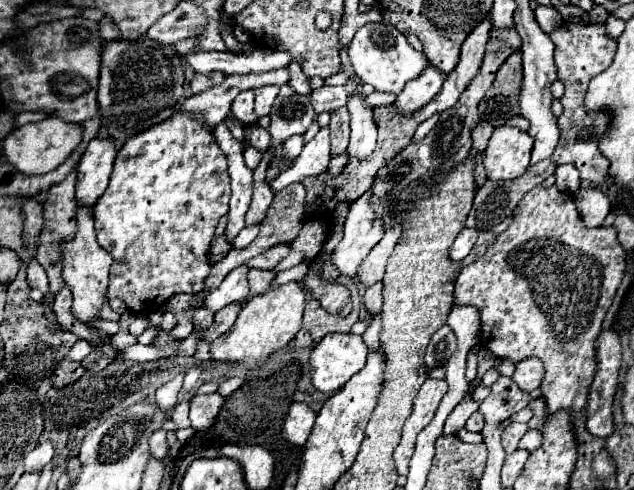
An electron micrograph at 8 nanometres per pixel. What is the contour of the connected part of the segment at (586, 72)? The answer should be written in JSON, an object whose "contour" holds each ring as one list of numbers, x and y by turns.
{"contour":[[566,22,560,28,552,30,550,38,556,44,554,58,556,58,556,68,558,68,558,80,566,88,564,96,560,98,564,106,564,112,558,118,560,142,552,154,552,160,558,166,574,164,580,172,580,178,588,184,602,184,610,176,608,176,608,160,604,158,604,154,600,154,598,142,608,132,610,116,604,112,588,114,584,108,584,96,586,96,590,78,594,78,596,74,600,74,612,64,616,40,604,32,604,24,574,24,574,22]]}

